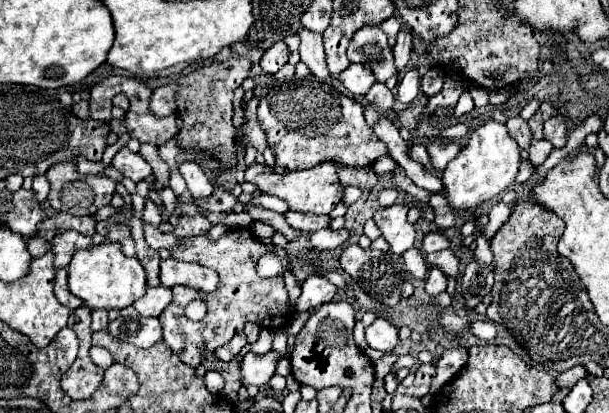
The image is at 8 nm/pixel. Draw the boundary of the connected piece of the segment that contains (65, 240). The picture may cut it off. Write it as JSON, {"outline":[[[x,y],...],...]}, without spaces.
{"outline":[[[61,231],[55,235],[53,239],[53,247],[51,251],[55,253],[55,269],[67,267],[73,253],[79,249],[85,249],[87,245],[91,245],[91,237],[79,233],[79,231]]]}

